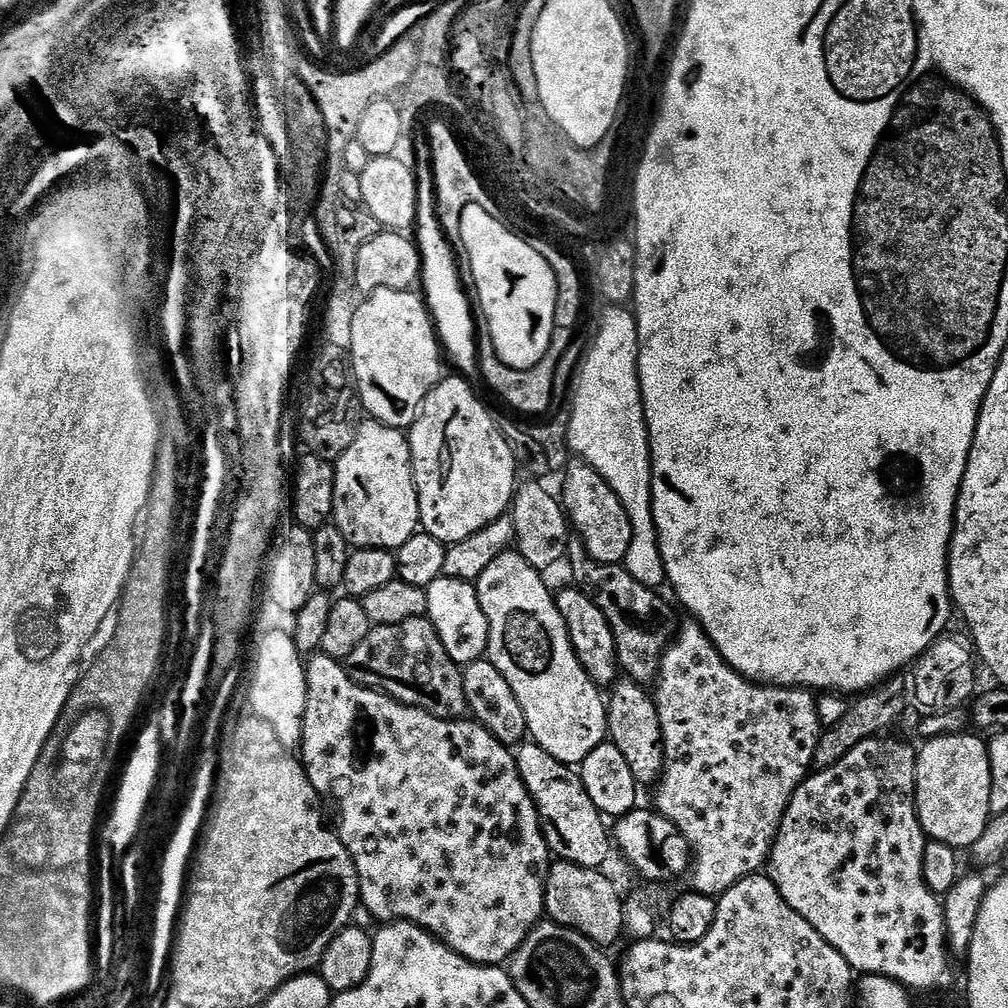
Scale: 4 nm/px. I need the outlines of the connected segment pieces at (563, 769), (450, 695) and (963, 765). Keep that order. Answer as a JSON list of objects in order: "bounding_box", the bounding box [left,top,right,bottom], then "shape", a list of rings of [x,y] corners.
[{"bounding_box":[514,742,612,869],"shape":[[[534,742],[521,743],[514,755],[516,769],[520,771],[524,785],[528,787],[528,795],[536,801],[544,841],[555,857],[563,863],[601,869],[610,856],[610,850],[612,851],[612,840],[603,824],[603,815],[584,792],[584,787],[577,782],[577,773],[569,765],[558,762],[558,758],[546,754],[546,750],[542,750]]]},{"bounding_box":[346,616,468,720],"shape":[[[427,616],[394,626],[377,624],[348,655],[346,671],[362,688],[383,692],[399,704],[426,710],[443,720],[459,720],[468,712],[461,665],[454,663]]]},{"bounding_box":[916,735,993,850],"shape":[[[960,735],[933,736],[925,739],[924,745],[919,745],[916,754],[916,816],[929,841],[948,844],[955,850],[968,850],[978,842],[978,838],[982,838],[993,815],[990,806],[992,771],[987,743],[976,736]]]}]

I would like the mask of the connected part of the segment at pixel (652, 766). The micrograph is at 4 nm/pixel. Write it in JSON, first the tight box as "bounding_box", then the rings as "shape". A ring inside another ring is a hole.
{"bounding_box":[606,678,664,785],"shape":[[[620,678],[611,685],[612,697],[606,700],[608,736],[622,750],[630,770],[641,785],[659,781],[664,770],[664,749],[660,743],[660,719],[655,699],[645,685],[631,678]],[[652,780],[652,781],[651,781]]]}

